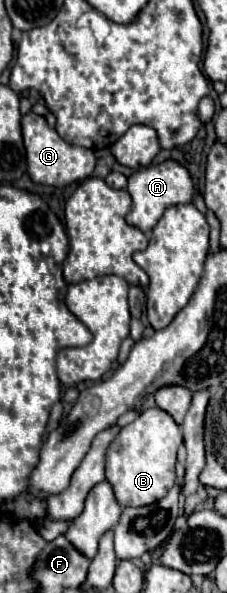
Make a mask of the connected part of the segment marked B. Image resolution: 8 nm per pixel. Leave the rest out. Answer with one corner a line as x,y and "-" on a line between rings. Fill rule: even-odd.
147,408
127,426
119,430
107,450
105,460
105,478
115,492
115,500
121,508
127,506
149,506
155,504
175,484
175,456
177,448
183,442
179,426
175,420
159,410

